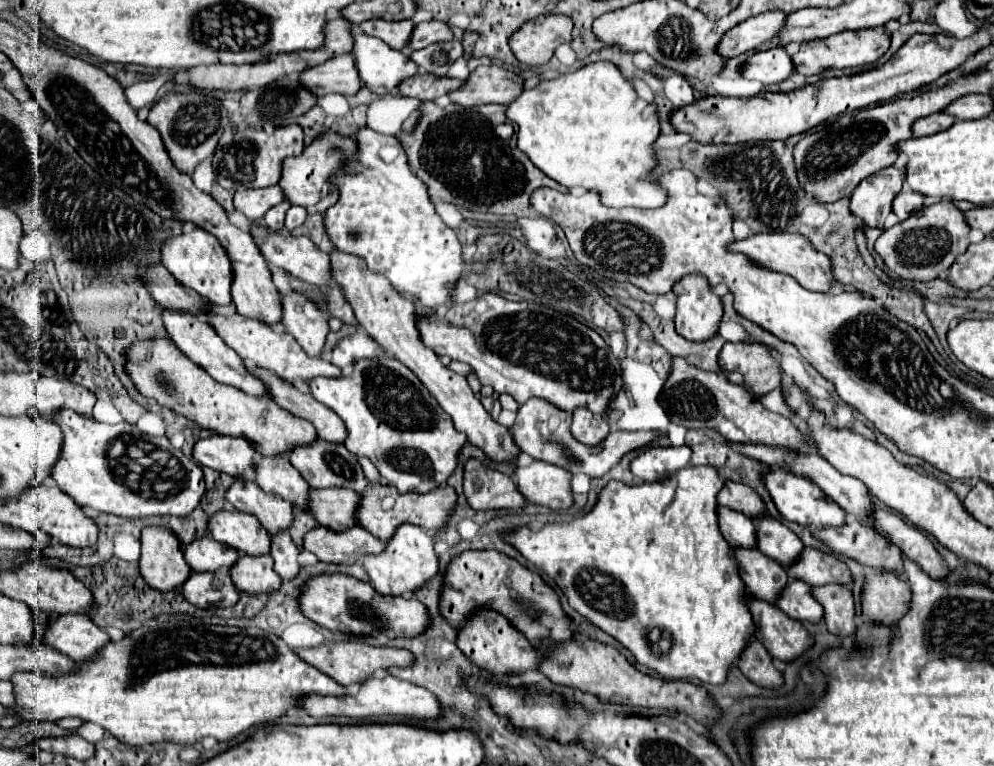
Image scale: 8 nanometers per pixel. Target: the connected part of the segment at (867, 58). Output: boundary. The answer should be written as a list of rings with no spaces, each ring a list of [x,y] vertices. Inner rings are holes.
[[[871,27],[865,31],[841,31],[841,35],[831,35],[829,39],[821,41],[809,41],[803,43],[799,53],[795,53],[791,59],[795,63],[795,75],[817,75],[825,69],[845,69],[845,67],[857,67],[875,63],[879,57],[885,55],[891,43],[891,33],[887,37],[885,27]]]

